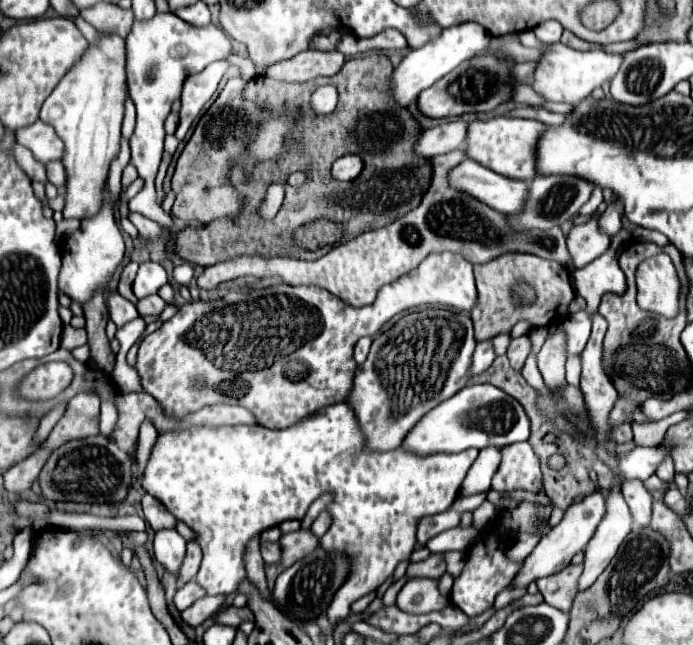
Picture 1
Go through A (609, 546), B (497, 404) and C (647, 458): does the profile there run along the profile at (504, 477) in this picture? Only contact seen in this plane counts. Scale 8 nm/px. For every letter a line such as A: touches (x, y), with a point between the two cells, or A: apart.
A: apart
B: touches (513, 444)
C: apart

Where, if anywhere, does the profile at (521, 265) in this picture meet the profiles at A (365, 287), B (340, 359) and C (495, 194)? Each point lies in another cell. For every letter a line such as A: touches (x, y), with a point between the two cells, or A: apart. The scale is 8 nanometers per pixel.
A: touches (523, 252)
B: touches (476, 289)
C: apart

